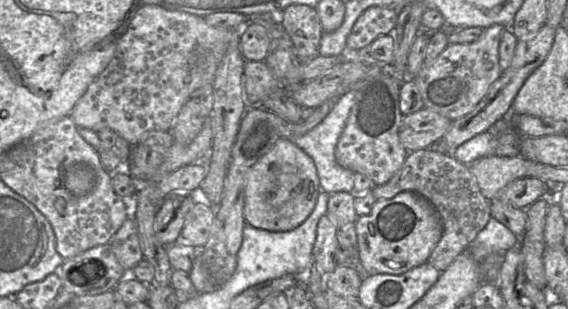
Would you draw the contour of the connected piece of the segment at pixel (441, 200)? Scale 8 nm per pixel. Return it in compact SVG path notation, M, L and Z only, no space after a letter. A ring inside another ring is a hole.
M433 148L409 152L393 177L383 185L373 186L371 191L377 200L392 199L403 191L410 191L431 203L441 219L443 234L428 262L440 272L468 249L491 218L490 201L481 193L470 165L457 161L452 154Z

